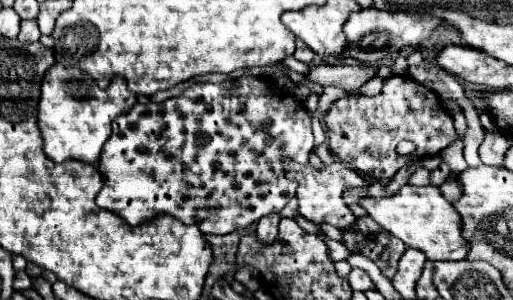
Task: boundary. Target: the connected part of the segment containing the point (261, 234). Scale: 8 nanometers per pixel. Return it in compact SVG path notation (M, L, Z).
M279 213L263 217L263 219L257 223L257 237L259 237L263 243L271 243L271 241L275 241L279 221L281 221L281 215L279 215Z

